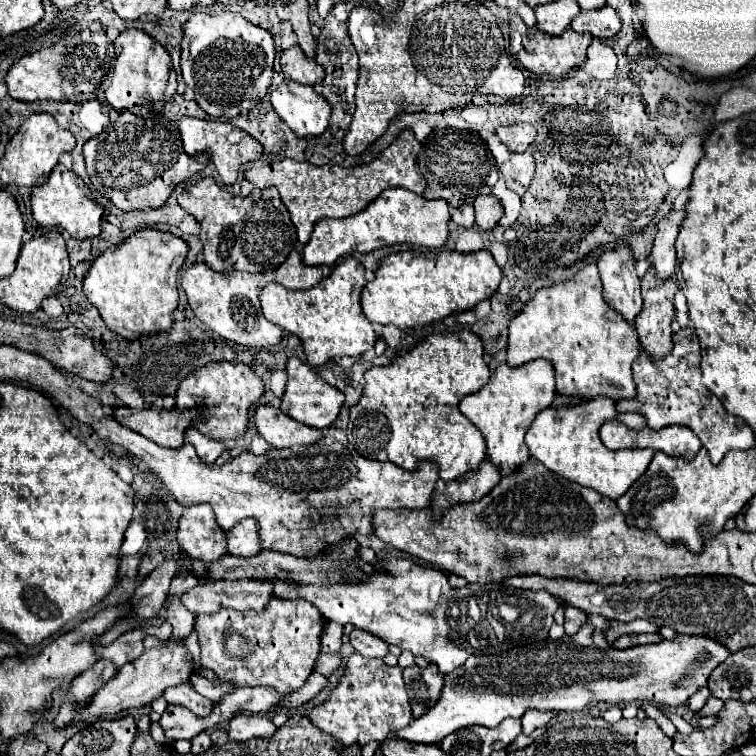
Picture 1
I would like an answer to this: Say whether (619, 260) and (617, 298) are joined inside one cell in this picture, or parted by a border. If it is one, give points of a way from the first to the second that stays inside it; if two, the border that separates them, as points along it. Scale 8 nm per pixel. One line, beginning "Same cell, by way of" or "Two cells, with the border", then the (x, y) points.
Same cell, by way of (607, 278)

